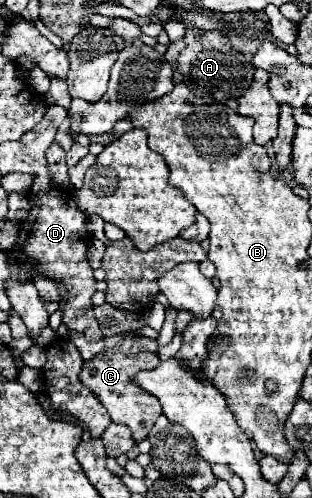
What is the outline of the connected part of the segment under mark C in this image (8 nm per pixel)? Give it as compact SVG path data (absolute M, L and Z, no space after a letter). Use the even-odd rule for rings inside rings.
M126 339L122 345L102 351L100 355L96 355L92 361L86 361L80 373L80 381L94 391L94 395L102 401L102 405L108 409L110 417L114 423L124 423L132 429L132 435L136 441L142 441L144 437L148 437L150 429L154 427L156 419L160 417L160 403L158 399L154 399L152 395L148 395L144 389L140 389L138 385L132 383L132 377L142 371L142 369L152 369L158 367L160 359L154 353L148 353L144 349L140 349L136 343L132 343L130 339Z

